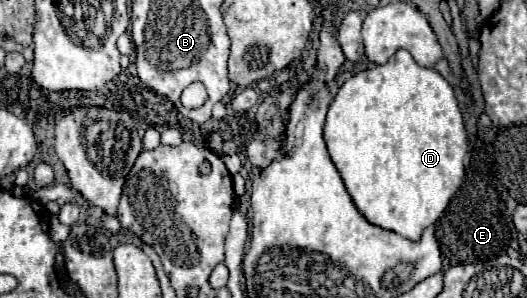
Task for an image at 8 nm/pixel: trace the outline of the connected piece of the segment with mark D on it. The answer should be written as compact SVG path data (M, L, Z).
M407 50L395 52L395 56L391 56L391 60L383 66L375 66L375 68L369 68L365 72L357 72L351 80L347 80L339 88L337 96L333 98L333 102L329 106L323 136L325 136L325 142L327 142L329 156L335 164L335 168L339 170L341 178L343 178L343 184L345 184L349 196L353 198L353 204L365 216L365 220L379 226L379 228L383 228L383 230L395 232L395 234L399 234L399 236L403 236L411 242L419 242L423 230L433 226L439 220L439 216L445 212L449 200L453 198L453 194L457 192L457 188L461 186L461 180L465 176L464 160L467 158L469 146L467 140L465 140L465 126L463 126L463 118L461 118L459 106L457 106L457 100L453 96L453 88L449 86L449 82L437 70L423 68L423 66L415 64L415 60L411 58L411 54Z

